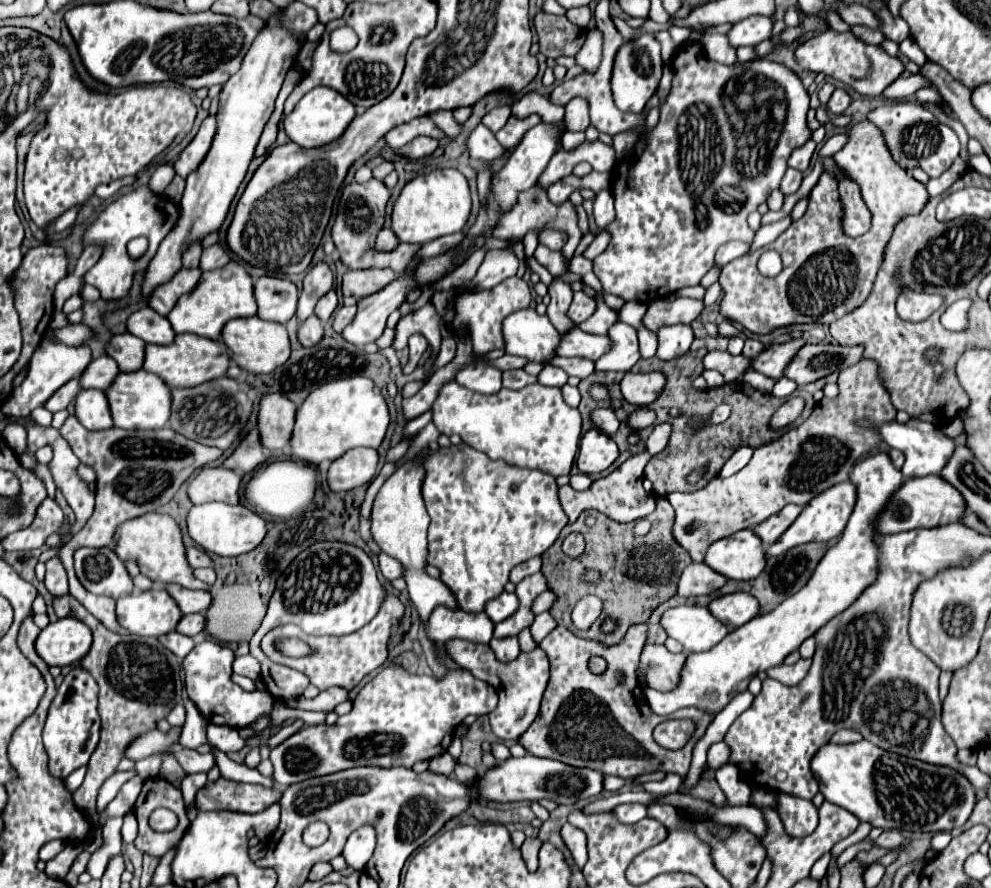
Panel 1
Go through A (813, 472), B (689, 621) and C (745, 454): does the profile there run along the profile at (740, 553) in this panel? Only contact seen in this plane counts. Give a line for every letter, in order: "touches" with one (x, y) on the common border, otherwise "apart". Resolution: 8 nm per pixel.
A: touches (723, 538)
B: apart
C: apart

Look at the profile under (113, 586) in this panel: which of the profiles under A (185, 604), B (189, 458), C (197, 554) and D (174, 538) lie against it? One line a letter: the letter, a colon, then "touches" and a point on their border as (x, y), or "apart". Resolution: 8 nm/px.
A: apart
B: touches (79, 579)
C: apart
D: touches (117, 554)

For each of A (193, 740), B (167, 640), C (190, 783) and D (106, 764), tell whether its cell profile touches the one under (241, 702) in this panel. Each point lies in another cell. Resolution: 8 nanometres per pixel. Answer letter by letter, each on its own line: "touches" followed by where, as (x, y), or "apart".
A: touches (196, 707)
B: touches (189, 651)
C: apart
D: touches (182, 677)

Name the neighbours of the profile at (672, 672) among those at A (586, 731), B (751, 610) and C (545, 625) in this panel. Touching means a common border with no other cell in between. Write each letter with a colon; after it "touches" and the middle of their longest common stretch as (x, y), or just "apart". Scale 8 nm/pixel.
A: touches (637, 667)
B: apart
C: apart

